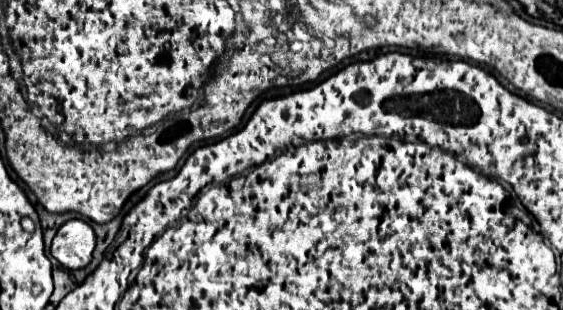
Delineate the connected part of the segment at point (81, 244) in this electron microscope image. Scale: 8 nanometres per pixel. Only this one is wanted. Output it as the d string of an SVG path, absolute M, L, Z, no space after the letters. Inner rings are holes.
M69 220L65 222L51 246L51 254L67 268L79 270L91 262L91 254L95 250L95 232L83 220Z

